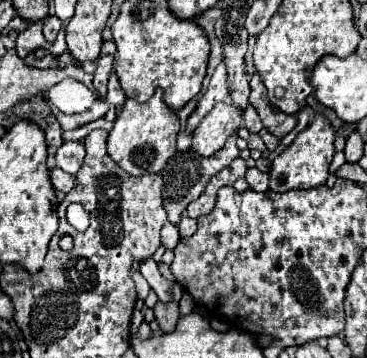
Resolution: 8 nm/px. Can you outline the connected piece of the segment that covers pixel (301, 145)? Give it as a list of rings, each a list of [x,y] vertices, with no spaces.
[[[317,113],[315,119],[309,123],[307,129],[303,129],[295,141],[273,161],[271,171],[269,171],[269,189],[271,191],[291,191],[291,189],[299,189],[299,187],[317,187],[323,185],[327,181],[329,175],[329,165],[331,159],[335,155],[335,131],[331,127],[331,121]]]

